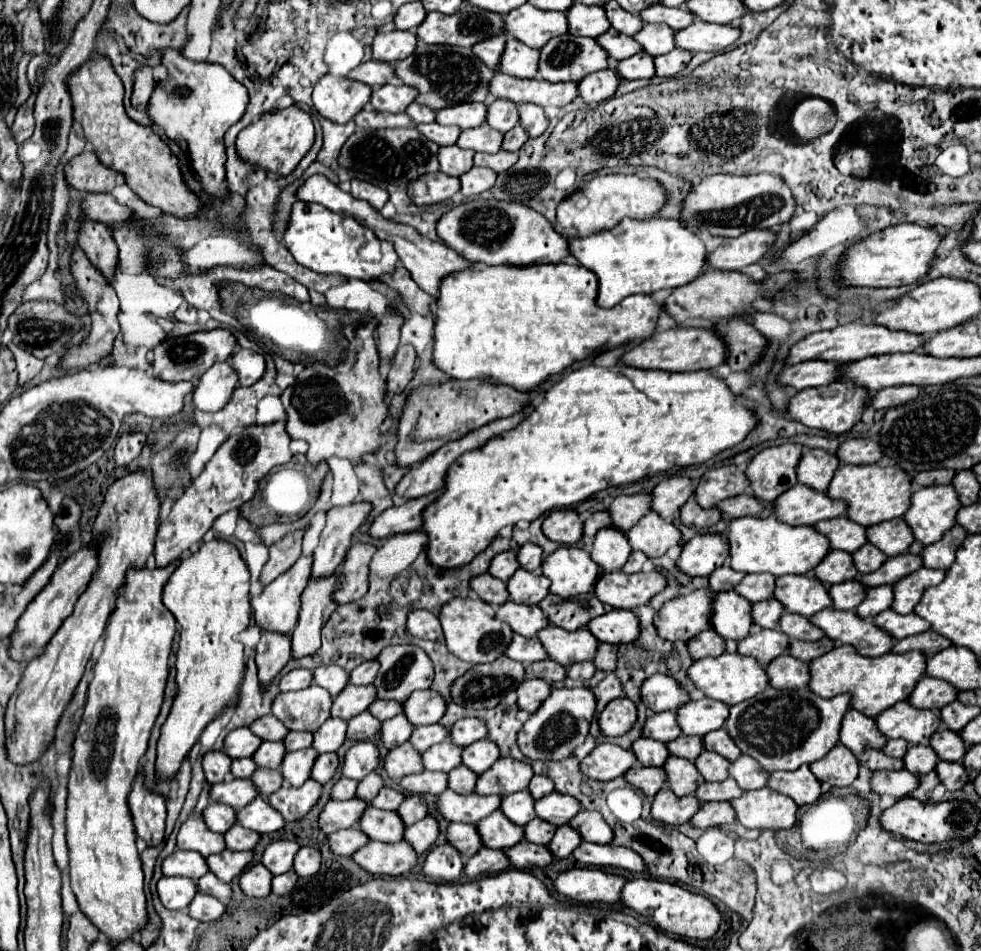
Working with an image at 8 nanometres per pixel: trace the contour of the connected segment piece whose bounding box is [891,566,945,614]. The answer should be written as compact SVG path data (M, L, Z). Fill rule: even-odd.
M925 566L919 568L919 572L913 572L895 584L895 604L891 608L899 614L911 614L919 604L923 592L931 586L941 584L943 580L945 570L933 570Z

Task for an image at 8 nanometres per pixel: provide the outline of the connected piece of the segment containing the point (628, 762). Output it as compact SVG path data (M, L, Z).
M601 742L591 754L587 754L581 760L581 770L593 780L607 782L617 776L623 776L635 762L637 756L633 754L633 750L625 750L617 744Z

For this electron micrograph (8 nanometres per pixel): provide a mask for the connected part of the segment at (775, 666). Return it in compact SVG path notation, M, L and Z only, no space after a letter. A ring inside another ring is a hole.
M787 652L777 656L767 666L767 674L771 676L771 686L773 688L783 688L783 690L805 688L809 684L809 680L811 680L809 666L805 662L793 658Z

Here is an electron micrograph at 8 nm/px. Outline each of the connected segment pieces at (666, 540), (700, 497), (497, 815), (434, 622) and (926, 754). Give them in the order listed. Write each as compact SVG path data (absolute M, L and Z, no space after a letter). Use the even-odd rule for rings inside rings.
M649 512L627 532L627 538L633 550L641 550L649 558L659 558L671 546L681 544L681 530L673 522L663 520L657 512Z
M735 464L711 468L699 480L695 490L695 500L703 508L711 508L725 498L733 498L743 494L749 488L749 478Z
M501 810L487 816L487 820L481 820L477 828L483 844L489 848L513 848L525 838L525 828L511 824Z
M413 610L407 618L407 630L415 638L423 640L443 640L441 622L429 610Z
M917 744L917 746L909 746L907 756L903 760L905 760L905 768L909 772L913 772L915 776L921 776L921 774L929 774L935 770L939 756L935 752L931 752L931 746Z

